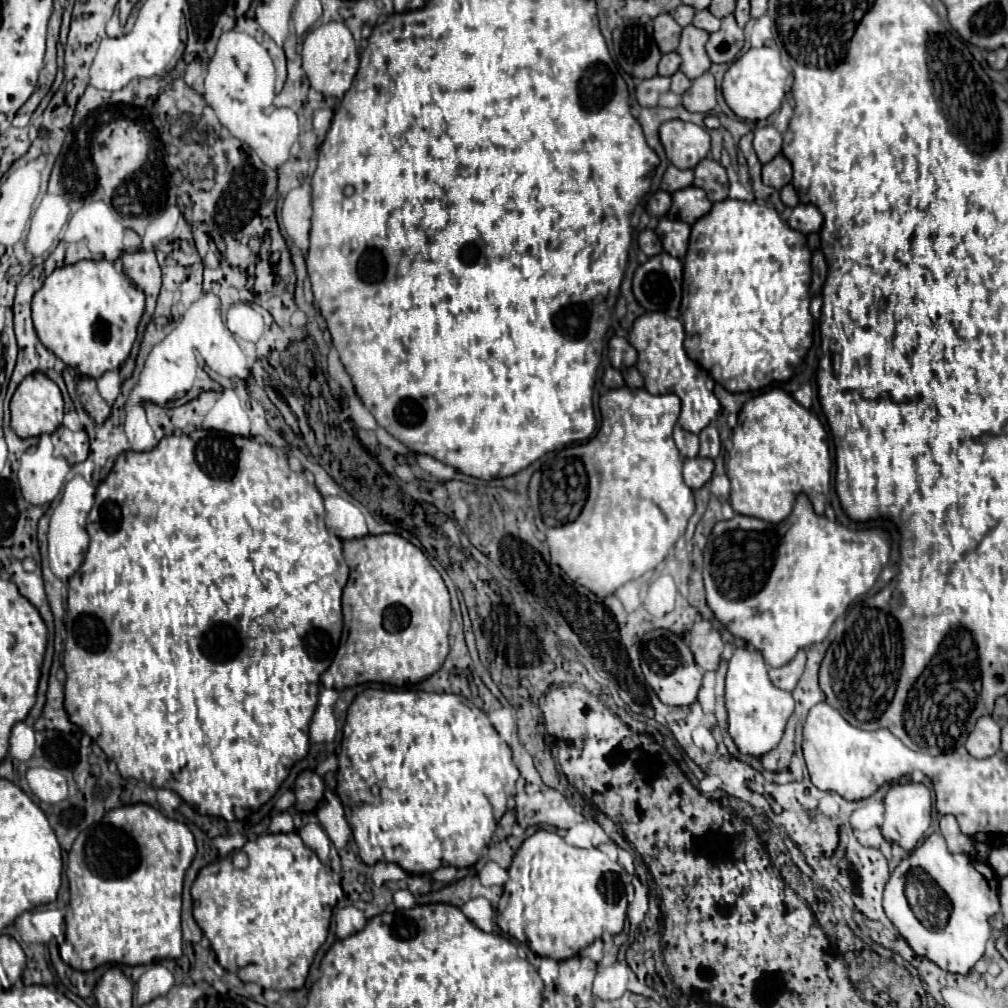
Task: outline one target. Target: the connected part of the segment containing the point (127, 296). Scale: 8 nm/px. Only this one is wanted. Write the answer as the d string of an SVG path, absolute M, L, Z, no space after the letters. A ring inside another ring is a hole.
M81 260L77 264L61 266L53 270L43 282L41 290L33 296L33 326L39 340L65 364L73 366L79 374L89 378L101 378L107 370L117 370L131 354L137 326L145 310L145 294L137 288L125 272L117 272L109 260Z

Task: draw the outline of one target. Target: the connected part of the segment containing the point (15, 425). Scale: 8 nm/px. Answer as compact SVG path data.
M35 372L33 376L27 376L19 388L15 390L11 398L11 428L19 438L31 438L41 434L53 434L63 420L63 398L61 390L53 380L49 380L45 374Z

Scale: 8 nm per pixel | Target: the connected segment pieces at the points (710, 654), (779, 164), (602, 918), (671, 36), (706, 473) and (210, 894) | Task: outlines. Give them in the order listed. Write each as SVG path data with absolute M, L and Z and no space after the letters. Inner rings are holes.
M697 620L695 626L691 628L691 652L695 656L697 666L707 672L715 670L721 662L721 652L723 652L723 640L717 628L713 628L711 622L707 620Z
M779 152L771 162L763 164L763 182L767 186L773 186L775 190L781 190L785 184L789 184L791 174L791 162L785 158L783 152Z
M537 830L513 856L511 874L513 878L505 884L496 907L496 923L503 933L525 942L539 956L567 960L601 934L619 934L623 930L627 910L621 880L623 866L601 850L575 848L555 832Z
M661 14L655 18L655 40L657 46L661 48L663 54L673 52L679 46L679 36L681 36L681 26L673 20L671 14Z
M687 458L683 464L683 480L689 488L697 490L707 484L713 476L713 460L709 458Z
M297 832L259 836L257 840L247 842L243 850L249 856L249 866L245 870L233 868L231 858L227 856L205 866L197 874L197 880L191 888L193 916L203 934L209 938L211 948L225 970L235 972L243 982L255 982L261 988L271 988L277 992L299 990L307 980L315 952L329 934L333 908L344 896L343 889L332 874L327 874L317 854L303 844ZM251 964L267 964L269 970L249 970Z

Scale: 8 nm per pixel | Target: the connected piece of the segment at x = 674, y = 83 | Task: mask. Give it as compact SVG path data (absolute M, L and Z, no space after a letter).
M675 72L675 74L671 76L671 92L673 92L673 94L683 96L689 86L691 86L691 80L689 80L683 72Z

